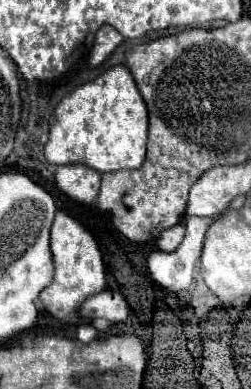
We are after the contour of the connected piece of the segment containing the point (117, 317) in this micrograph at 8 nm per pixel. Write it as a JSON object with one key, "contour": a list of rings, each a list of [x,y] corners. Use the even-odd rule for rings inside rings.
{"contour":[[[103,290],[91,298],[87,298],[81,308],[79,308],[81,316],[85,320],[93,320],[93,318],[105,318],[111,324],[119,324],[125,322],[131,314],[131,306],[127,304],[125,296],[117,290]]]}

